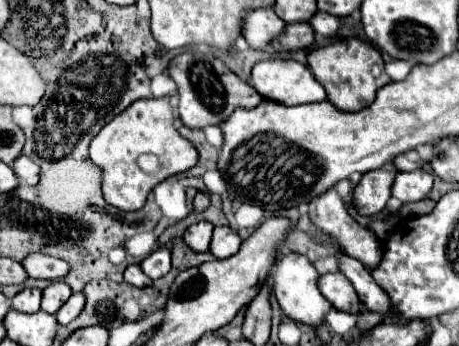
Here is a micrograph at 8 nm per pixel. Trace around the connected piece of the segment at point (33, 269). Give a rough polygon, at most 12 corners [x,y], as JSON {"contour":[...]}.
{"contour":[[43,253],[23,259],[29,277],[59,281],[67,261]]}

